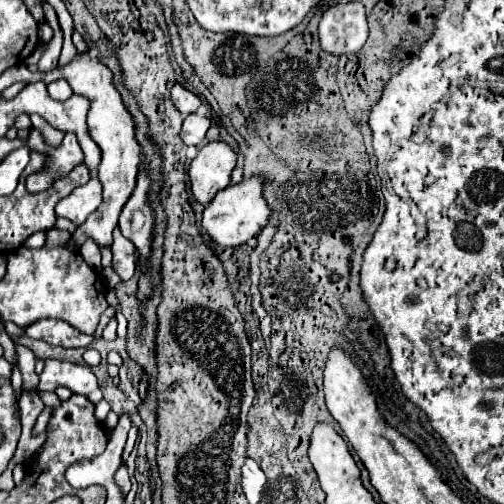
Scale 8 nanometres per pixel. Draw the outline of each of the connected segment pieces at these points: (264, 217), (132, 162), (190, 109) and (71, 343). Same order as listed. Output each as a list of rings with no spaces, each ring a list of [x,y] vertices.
[[[253,175],[249,179],[241,179],[239,183],[223,189],[213,197],[213,201],[203,211],[203,227],[215,243],[223,247],[239,247],[261,233],[273,213],[273,209],[265,201],[265,187],[267,179]]]
[[[89,51],[77,53],[75,59],[63,67],[55,67],[47,73],[37,71],[33,77],[33,81],[45,81],[45,83],[53,83],[55,79],[65,79],[75,93],[89,97],[91,109],[87,115],[87,125],[89,125],[91,137],[95,139],[95,143],[101,147],[101,153],[103,153],[103,159],[99,165],[99,181],[103,183],[103,203],[85,221],[85,225],[81,225],[71,235],[71,241],[67,241],[65,245],[75,245],[79,249],[85,243],[85,239],[93,239],[99,247],[111,247],[113,229],[117,227],[117,219],[119,219],[123,205],[127,203],[127,199],[131,197],[131,193],[135,189],[139,163],[141,163],[141,147],[135,139],[135,119],[127,111],[121,93],[113,85],[111,69],[105,63],[101,63],[99,59],[93,59],[89,55]]]
[[[179,83],[171,89],[171,97],[173,97],[173,103],[177,105],[177,109],[181,109],[183,115],[195,113],[201,107],[201,99],[195,93],[191,93],[189,89],[185,89],[183,85],[179,85]]]
[[[57,319],[37,321],[37,325],[29,325],[25,333],[33,339],[41,339],[47,341],[49,345],[59,345],[59,347],[89,347],[95,341],[93,335],[83,335],[77,329],[73,329],[69,323]]]

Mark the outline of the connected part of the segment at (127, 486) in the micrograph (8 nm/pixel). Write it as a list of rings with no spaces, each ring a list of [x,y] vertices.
[[[122,465],[116,471],[114,478],[117,485],[119,485],[125,499],[131,489],[131,482],[130,482],[127,467],[125,465]]]

